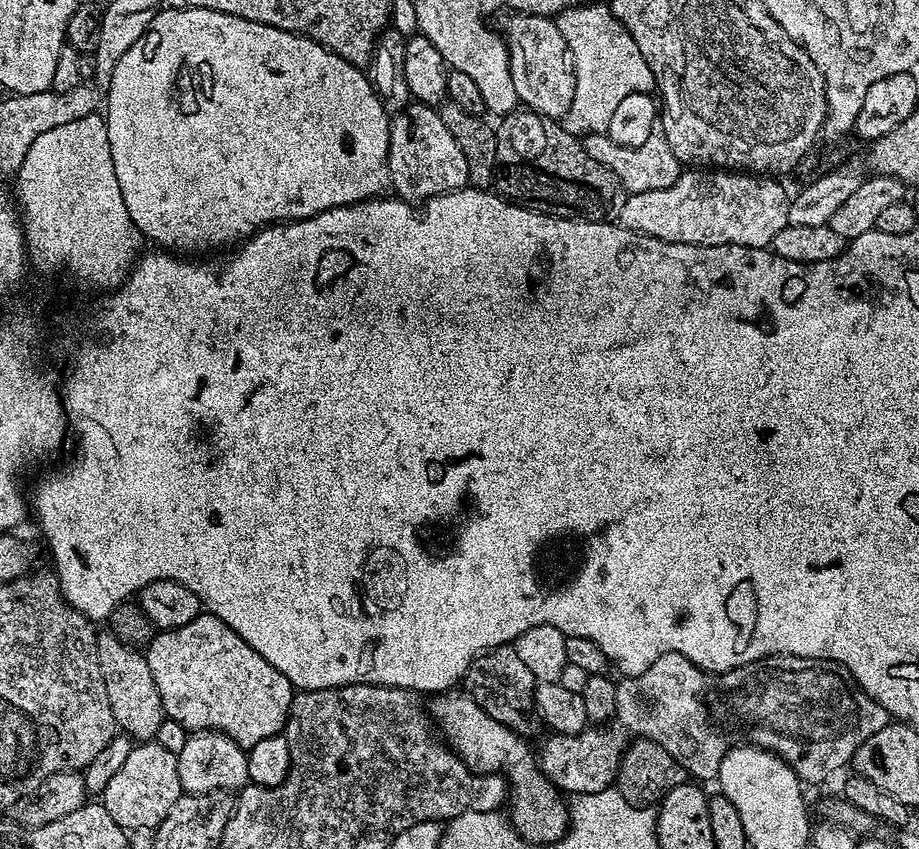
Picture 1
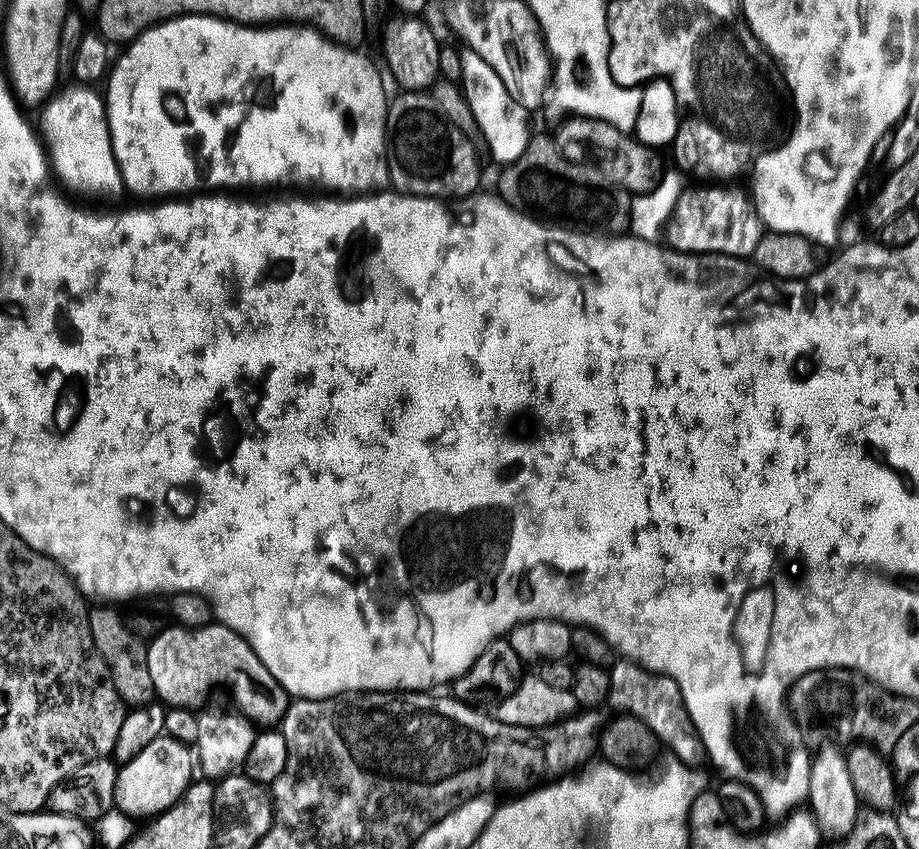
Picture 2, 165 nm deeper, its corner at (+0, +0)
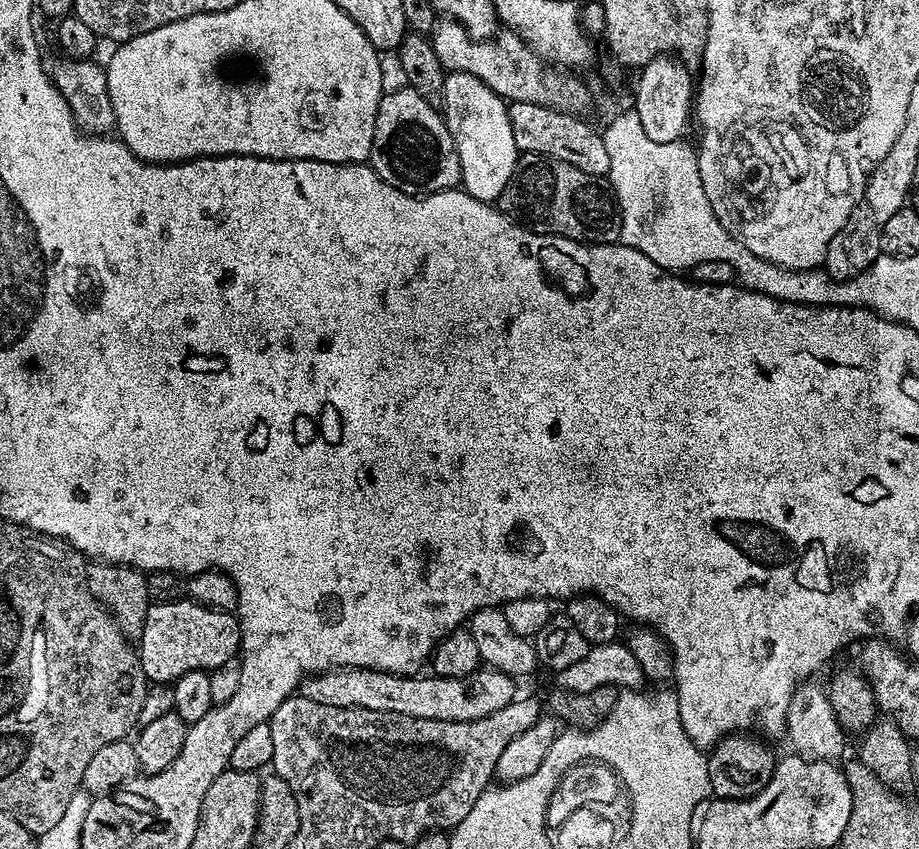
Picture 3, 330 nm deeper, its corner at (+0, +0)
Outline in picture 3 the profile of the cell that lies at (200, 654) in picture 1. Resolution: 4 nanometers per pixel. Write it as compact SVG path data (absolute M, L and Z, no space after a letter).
M187 598L169 604L152 604L138 641L144 676L156 686L174 682L190 670L220 668L226 662L237 659L239 651L239 619L233 613L203 608Z

